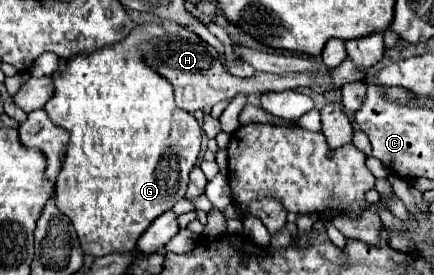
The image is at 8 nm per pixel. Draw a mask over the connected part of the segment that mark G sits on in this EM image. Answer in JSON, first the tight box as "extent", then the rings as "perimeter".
{"extent":[45,22,199,256],"perimeter":[[[159,22],[135,24],[125,40],[93,50],[91,54],[75,54],[63,60],[51,74],[55,94],[45,104],[45,112],[69,132],[65,160],[57,178],[57,208],[69,216],[83,250],[93,256],[135,250],[139,236],[149,224],[185,196],[189,172],[199,156],[199,122],[189,112],[177,108],[171,82],[161,78],[145,62],[145,54],[139,48],[149,38],[165,36],[165,32]]]}

